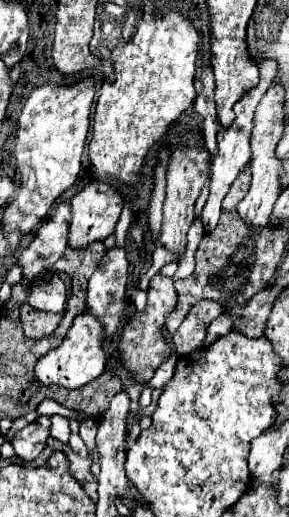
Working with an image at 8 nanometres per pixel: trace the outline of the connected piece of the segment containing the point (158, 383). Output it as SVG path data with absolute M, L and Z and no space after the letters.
M172 353L166 361L155 371L153 378L147 383L147 386L157 389L162 388L172 377L176 363L180 356Z

